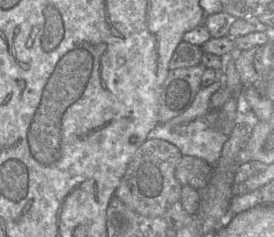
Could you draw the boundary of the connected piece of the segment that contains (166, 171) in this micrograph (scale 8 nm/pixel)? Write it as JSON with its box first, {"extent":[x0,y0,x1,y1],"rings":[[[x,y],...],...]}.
{"extent":[115,138,182,217],"rings":[[[147,138],[128,163],[115,195],[131,210],[146,217],[163,217],[167,209],[180,202],[182,185],[175,177],[175,169],[182,153],[173,144],[161,139]]]}

